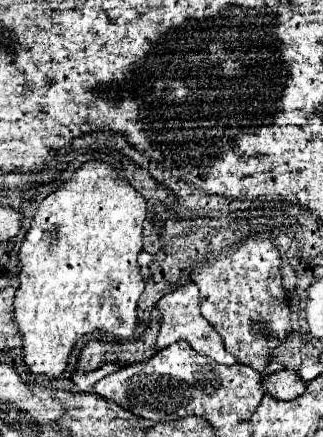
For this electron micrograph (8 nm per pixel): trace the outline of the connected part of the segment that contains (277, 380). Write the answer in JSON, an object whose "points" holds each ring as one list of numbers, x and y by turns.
{"points":[[282,369,282,371,276,371,268,377,262,379,262,389,272,395,274,399,280,399,280,401,292,401,296,399,298,395,304,393,306,385,304,381,300,379,300,375,292,369]]}

